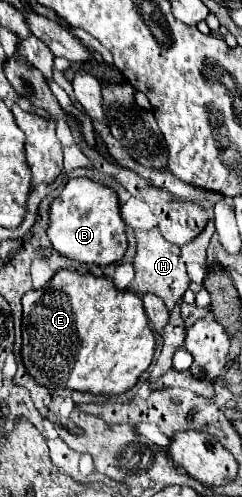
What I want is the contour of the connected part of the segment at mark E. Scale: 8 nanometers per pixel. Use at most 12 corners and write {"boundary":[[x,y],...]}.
{"boundary":[[60,270],[22,296],[46,388],[124,394],[154,356],[132,290]]}

